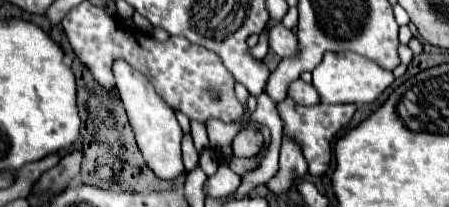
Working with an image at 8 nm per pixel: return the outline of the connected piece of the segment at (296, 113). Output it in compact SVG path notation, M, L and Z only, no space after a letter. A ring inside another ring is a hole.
M285 98L279 106L279 116L283 118L283 134L291 138L293 142L299 142L301 152L309 164L309 174L311 176L321 176L327 172L331 164L331 142L335 136L351 122L355 106L353 104L319 104L319 106L297 106L297 102L291 102L291 98Z

